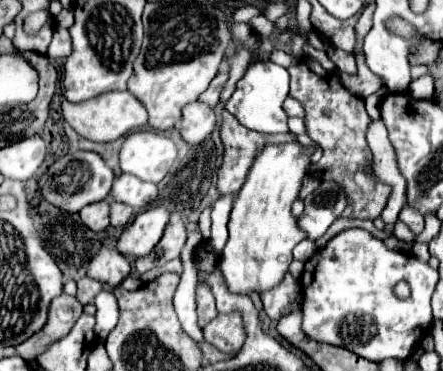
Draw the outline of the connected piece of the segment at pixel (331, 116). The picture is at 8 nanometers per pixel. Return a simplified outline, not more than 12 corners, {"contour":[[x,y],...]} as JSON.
{"contour":[[291,65],[323,157],[309,167],[347,191],[343,217],[375,219],[391,187],[373,173],[369,115],[337,71]]}

